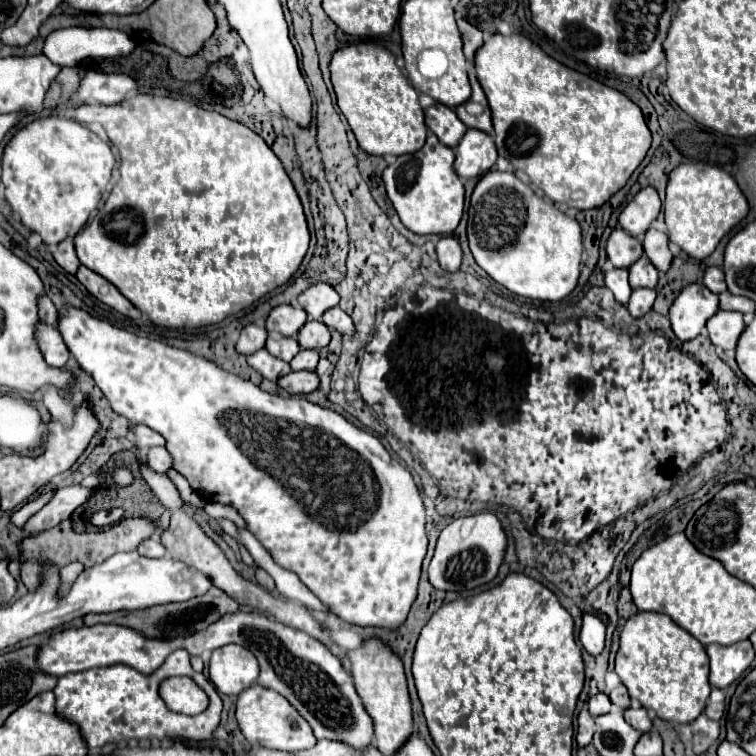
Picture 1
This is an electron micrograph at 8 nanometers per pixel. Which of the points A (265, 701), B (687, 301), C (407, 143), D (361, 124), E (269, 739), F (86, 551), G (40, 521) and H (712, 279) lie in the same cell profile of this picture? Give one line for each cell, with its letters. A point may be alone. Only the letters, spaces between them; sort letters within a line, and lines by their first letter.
A E
B
C D
F
G
H

